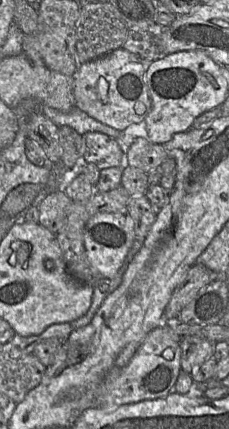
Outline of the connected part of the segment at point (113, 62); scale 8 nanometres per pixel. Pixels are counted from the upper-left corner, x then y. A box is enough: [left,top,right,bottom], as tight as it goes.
[73,48,151,131]

